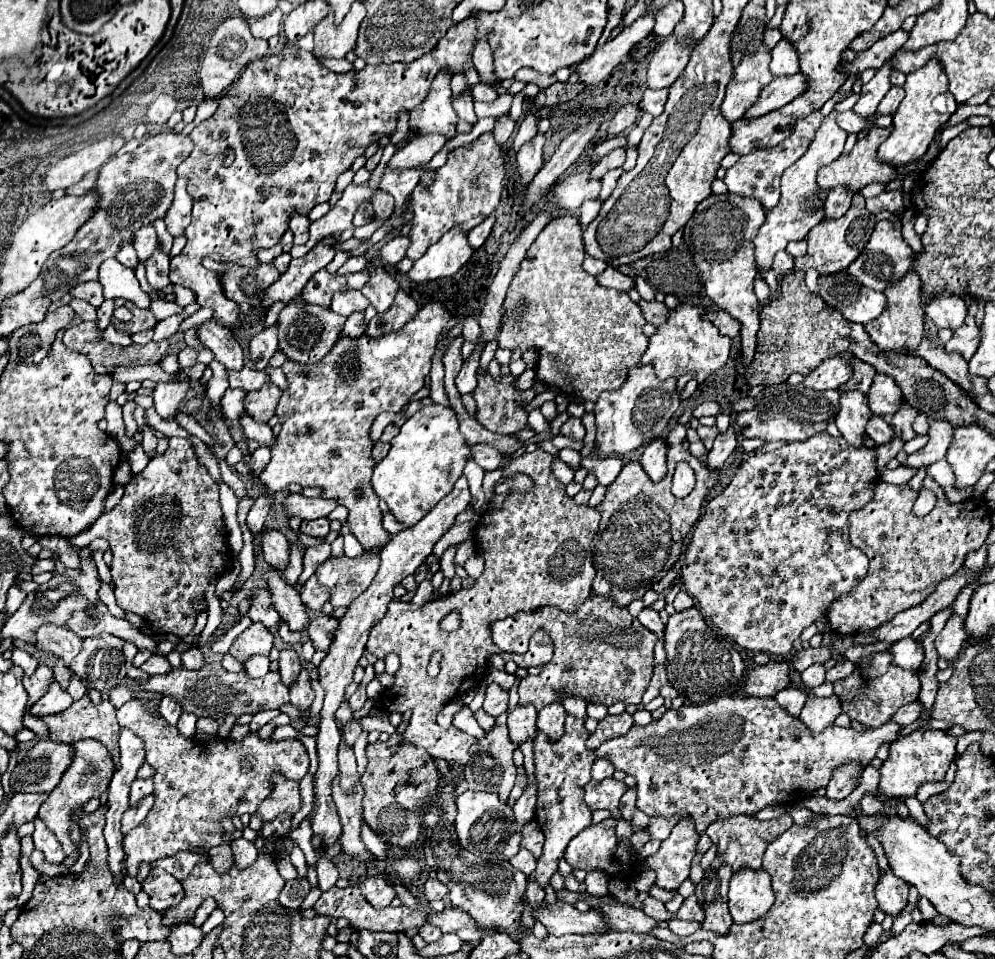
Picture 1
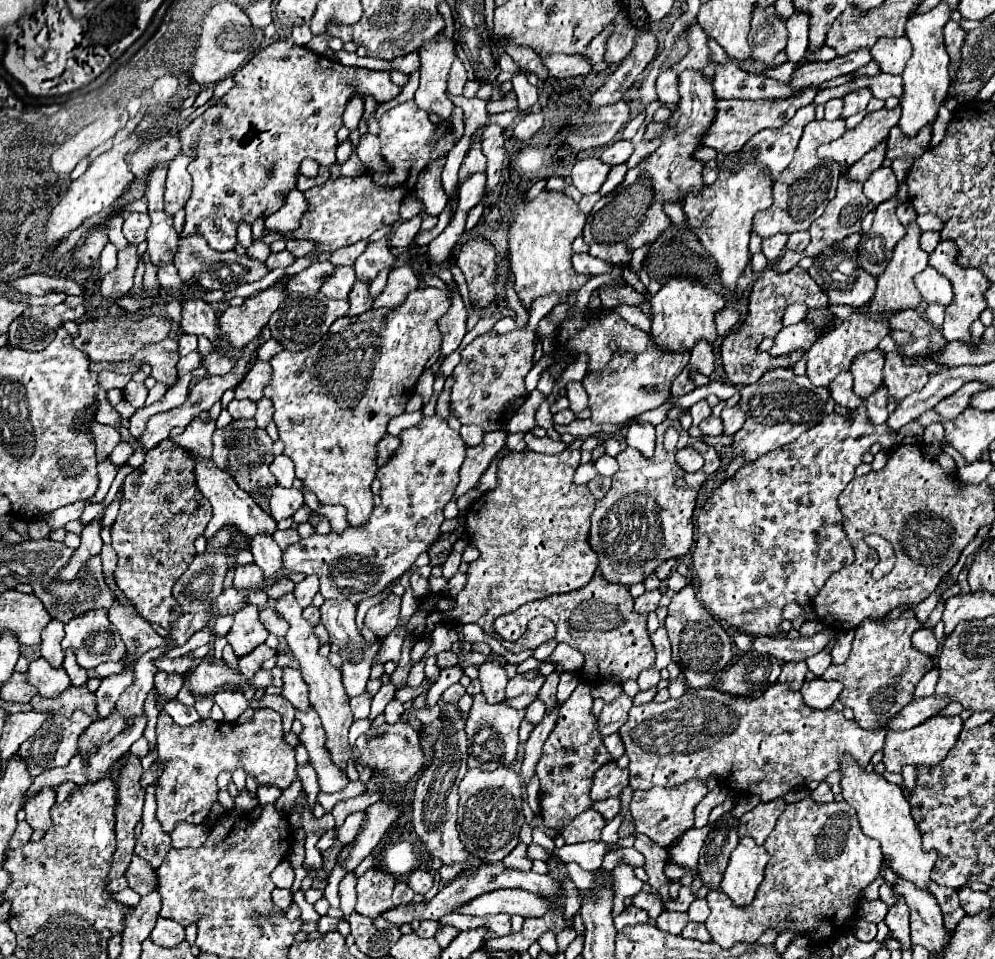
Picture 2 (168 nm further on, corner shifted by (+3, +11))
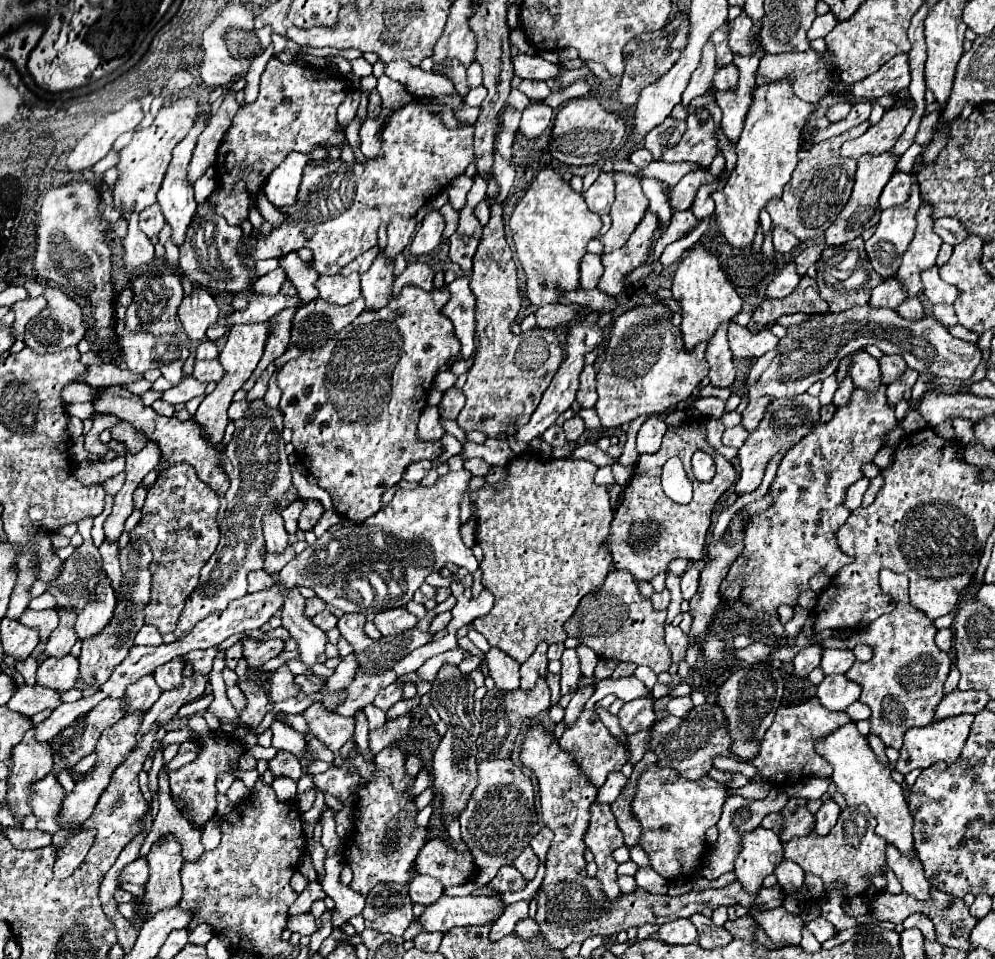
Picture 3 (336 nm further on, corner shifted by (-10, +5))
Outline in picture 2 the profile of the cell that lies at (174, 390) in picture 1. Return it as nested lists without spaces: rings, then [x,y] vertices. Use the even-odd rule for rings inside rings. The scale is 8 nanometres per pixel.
[[[166,337],[164,341],[150,345],[142,351],[136,353],[138,361],[144,361],[152,367],[152,377],[168,387],[178,383],[178,369],[176,363],[180,359],[178,355],[178,343],[170,337]]]

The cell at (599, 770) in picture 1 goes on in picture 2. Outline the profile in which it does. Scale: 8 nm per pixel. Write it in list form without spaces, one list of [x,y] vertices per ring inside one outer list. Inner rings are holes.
[[[616,733],[604,737],[604,745],[606,745],[606,751],[612,755],[614,761],[624,755],[624,745],[622,745],[622,741],[620,741],[620,737]]]

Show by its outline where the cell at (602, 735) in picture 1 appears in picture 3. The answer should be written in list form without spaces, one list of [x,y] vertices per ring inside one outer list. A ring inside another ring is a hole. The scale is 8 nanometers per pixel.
[[[641,697],[625,703],[619,711],[619,723],[621,729],[627,735],[633,735],[641,729],[649,729],[655,723],[655,707],[653,707],[653,697]]]

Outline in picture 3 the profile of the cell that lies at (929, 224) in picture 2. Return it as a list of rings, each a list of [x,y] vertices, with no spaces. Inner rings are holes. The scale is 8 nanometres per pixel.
[[[935,219],[935,233],[949,245],[957,245],[967,239],[967,231],[957,219]]]

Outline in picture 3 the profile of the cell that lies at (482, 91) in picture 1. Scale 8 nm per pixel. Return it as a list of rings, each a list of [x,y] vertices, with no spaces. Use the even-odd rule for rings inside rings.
[[[477,87],[477,89],[471,89],[471,91],[469,91],[469,95],[465,97],[465,103],[467,103],[469,107],[479,107],[485,97],[487,97],[487,89],[485,89],[485,87]]]

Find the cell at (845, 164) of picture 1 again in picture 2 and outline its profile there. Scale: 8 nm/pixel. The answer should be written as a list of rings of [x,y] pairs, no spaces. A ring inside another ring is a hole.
[[[900,107],[868,113],[854,129],[848,129],[840,139],[820,145],[818,157],[832,159],[842,167],[850,167],[864,153],[868,153],[888,137],[890,129],[898,123],[898,117],[900,117]]]

